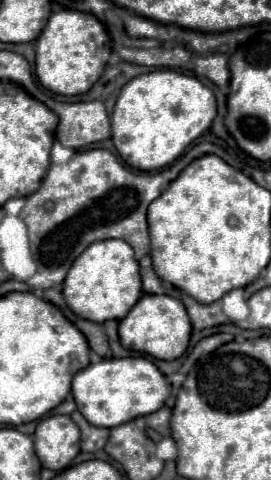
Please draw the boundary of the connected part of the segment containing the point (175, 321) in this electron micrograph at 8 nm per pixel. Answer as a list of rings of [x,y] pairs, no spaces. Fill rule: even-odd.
[[[144,294],[136,306],[126,314],[118,324],[118,336],[124,348],[148,354],[158,360],[176,360],[180,358],[190,340],[190,320],[184,310],[184,304],[172,296]]]

